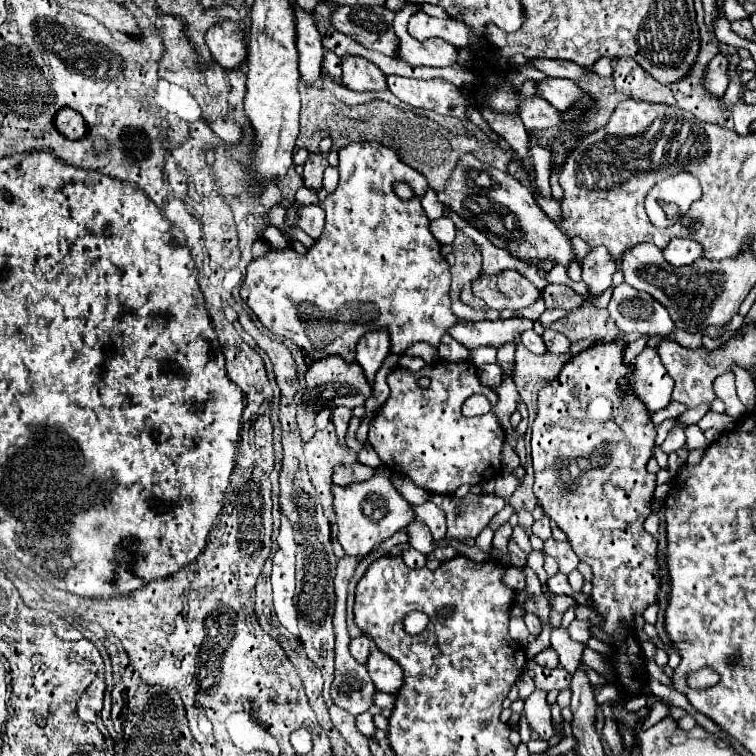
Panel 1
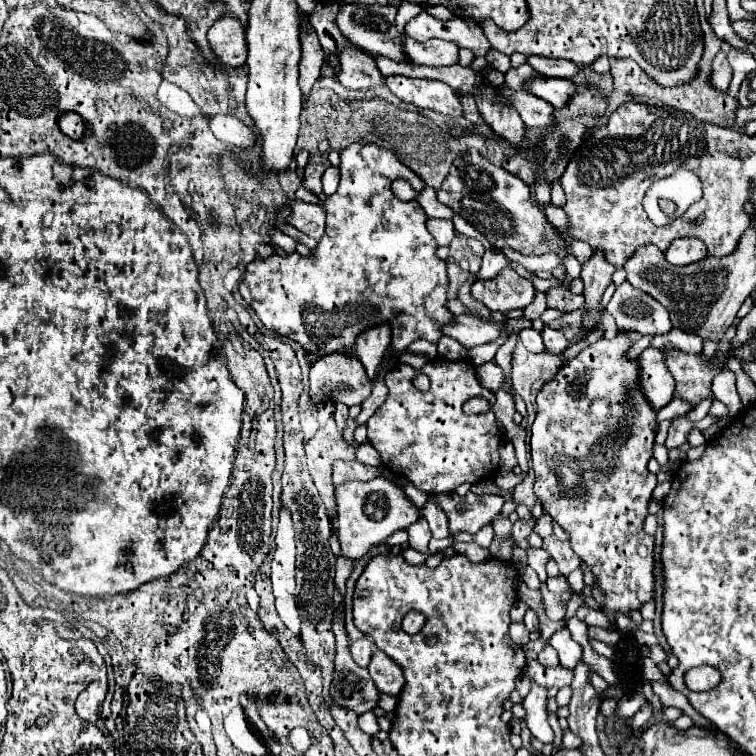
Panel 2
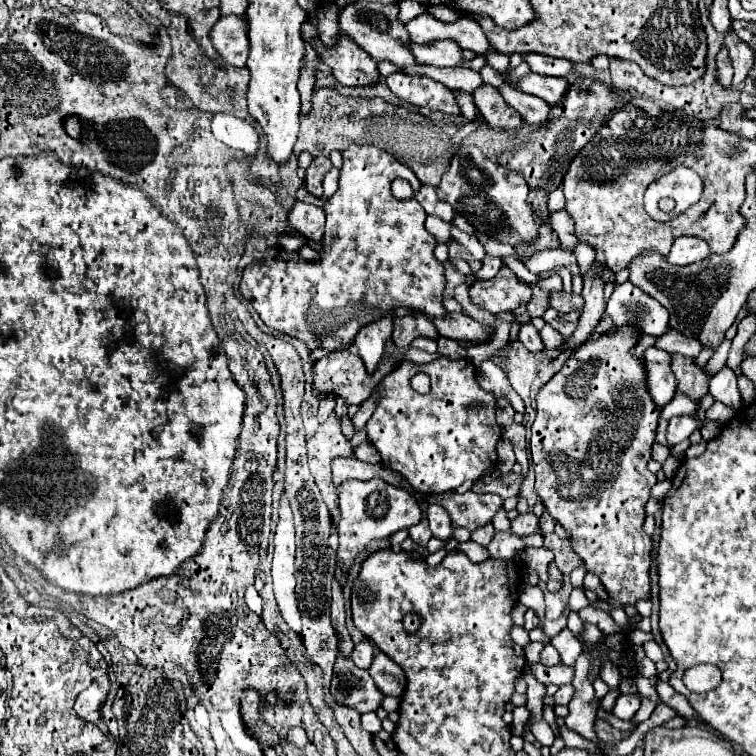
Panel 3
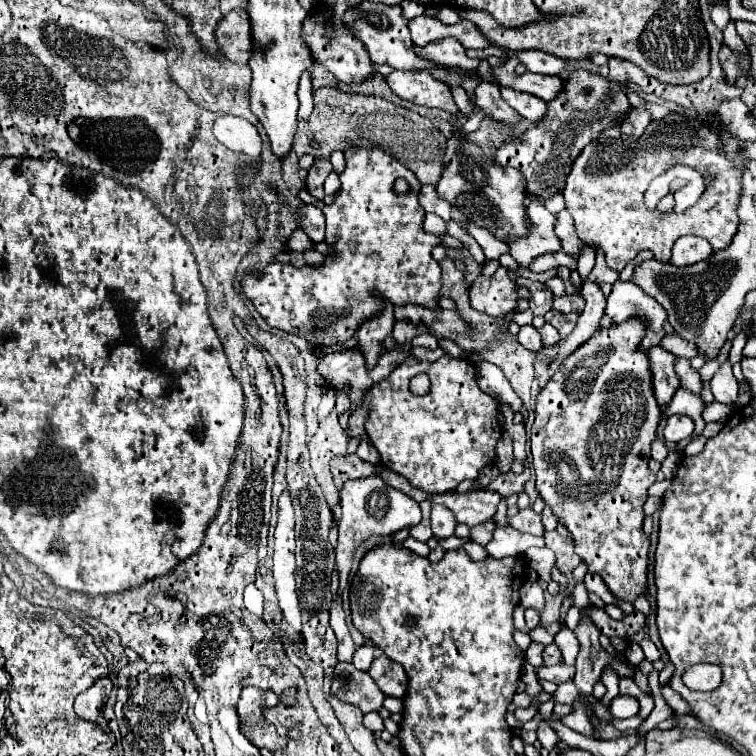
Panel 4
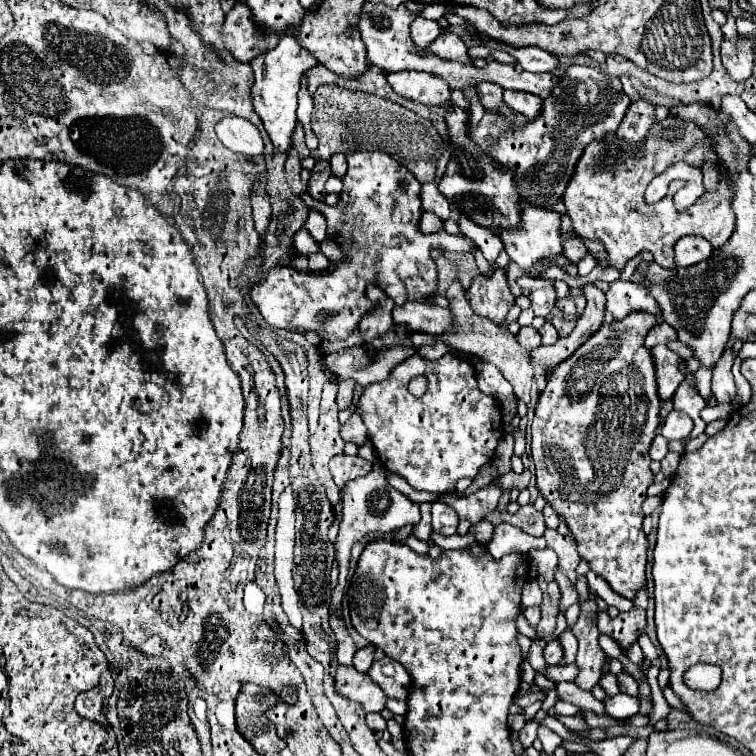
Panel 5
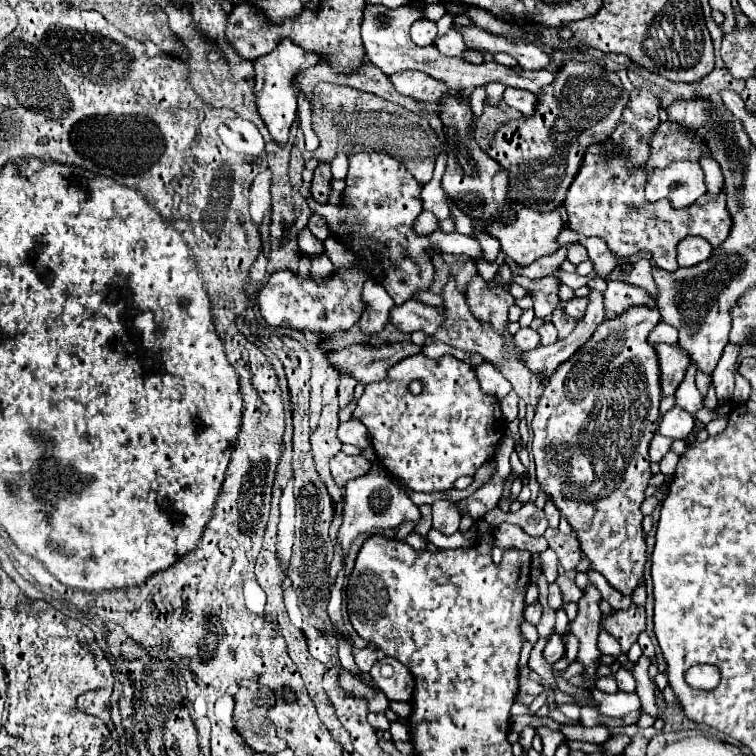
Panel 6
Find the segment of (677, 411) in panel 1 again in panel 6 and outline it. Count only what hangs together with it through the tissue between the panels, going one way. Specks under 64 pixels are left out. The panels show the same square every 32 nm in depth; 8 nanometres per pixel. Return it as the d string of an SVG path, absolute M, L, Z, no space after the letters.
M688 368L684 382L676 390L676 404L680 404L684 410L694 414L702 408L702 394L696 388L696 370Z

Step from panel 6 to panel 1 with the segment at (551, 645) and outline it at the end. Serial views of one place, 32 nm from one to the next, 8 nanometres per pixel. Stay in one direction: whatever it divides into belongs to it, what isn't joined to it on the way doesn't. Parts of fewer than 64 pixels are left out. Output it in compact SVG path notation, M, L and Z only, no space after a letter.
M546 648L544 652L540 652L540 654L534 658L534 662L538 662L538 664L544 666L544 668L556 668L556 666L558 666L558 654L556 654L554 648Z

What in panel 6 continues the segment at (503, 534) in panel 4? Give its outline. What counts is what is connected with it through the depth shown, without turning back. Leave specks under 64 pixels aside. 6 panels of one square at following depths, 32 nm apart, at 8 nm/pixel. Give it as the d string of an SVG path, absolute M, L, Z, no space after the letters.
M502 522L494 530L494 542L496 542L492 550L494 558L502 558L506 548L518 548L518 550L530 550L530 552L544 552L548 548L548 542L544 536L538 538L530 536L520 526L508 524L508 522Z

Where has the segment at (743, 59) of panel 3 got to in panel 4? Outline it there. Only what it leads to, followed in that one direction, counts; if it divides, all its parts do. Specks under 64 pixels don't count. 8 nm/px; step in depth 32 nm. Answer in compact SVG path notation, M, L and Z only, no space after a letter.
M730 18L730 22L728 22L728 26L722 30L722 34L724 34L724 42L726 42L730 48L734 48L734 50L736 50L736 52L740 52L740 54L746 54L744 42L742 42L742 38L738 36L736 26L734 26L734 20L732 20L732 18Z

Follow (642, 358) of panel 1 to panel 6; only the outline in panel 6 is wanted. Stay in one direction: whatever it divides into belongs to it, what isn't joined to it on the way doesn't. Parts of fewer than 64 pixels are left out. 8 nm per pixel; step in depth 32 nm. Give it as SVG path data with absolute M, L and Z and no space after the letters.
M656 344L656 352L660 356L660 376L662 376L662 394L674 394L684 374L690 366L688 354L678 344Z

